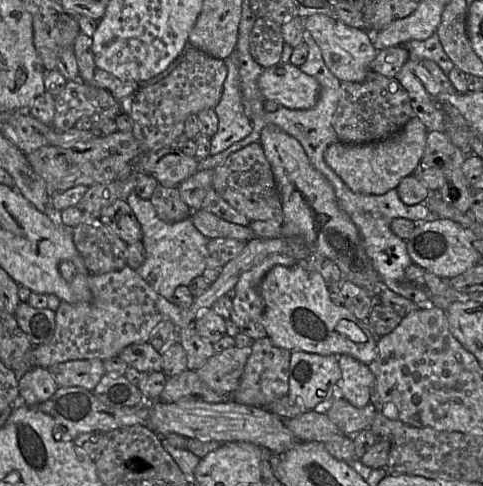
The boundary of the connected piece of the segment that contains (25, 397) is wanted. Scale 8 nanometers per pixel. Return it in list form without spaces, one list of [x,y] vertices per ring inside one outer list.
[[[34,367],[19,376],[18,388],[19,401],[35,406],[52,397],[59,386],[47,368]]]

